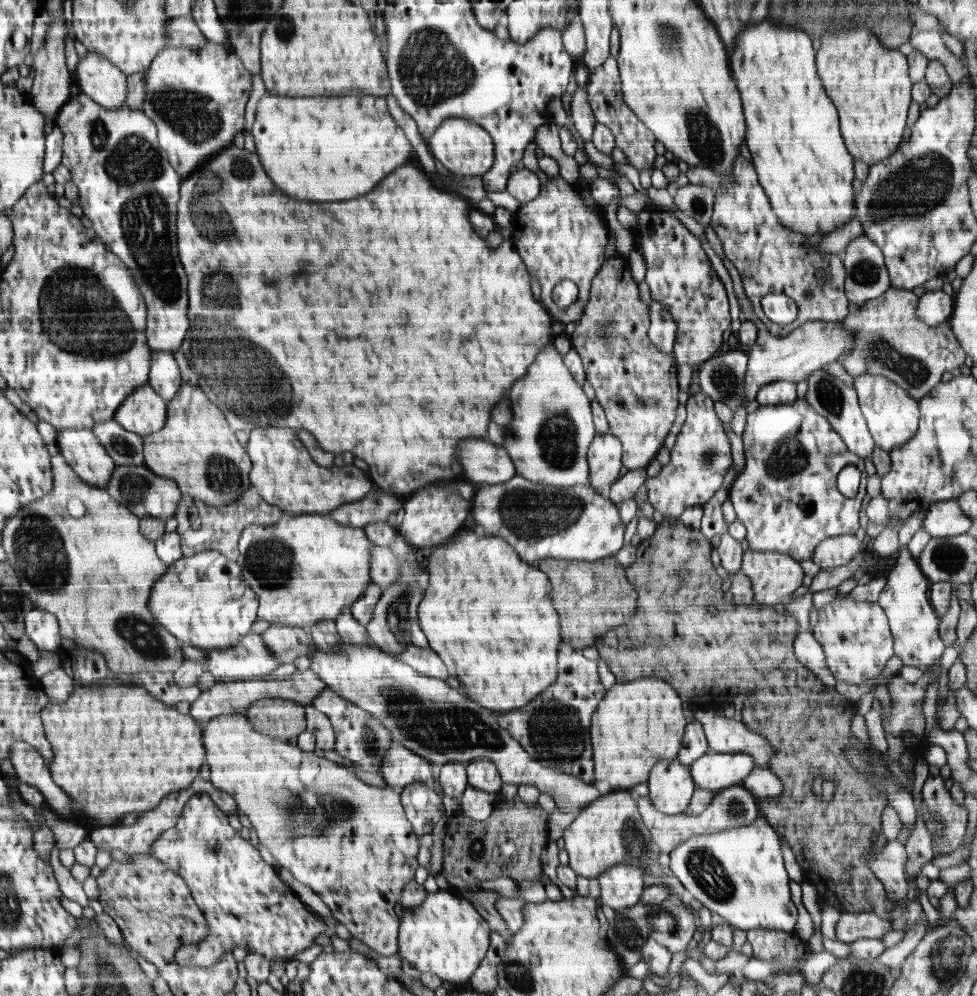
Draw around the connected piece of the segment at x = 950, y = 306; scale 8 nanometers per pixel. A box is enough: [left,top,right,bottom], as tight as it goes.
[916,289,954,326]

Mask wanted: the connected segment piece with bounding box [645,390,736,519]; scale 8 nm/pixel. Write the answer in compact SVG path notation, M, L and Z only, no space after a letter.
M701 390L694 393L693 395L684 397L685 408L687 410L687 417L681 431L676 436L676 444L671 450L670 461L666 463L666 465L661 466L661 470L656 476L647 477L645 480L646 484L646 492L648 492L648 501L652 506L661 512L663 515L670 515L672 518L676 519L686 508L689 506L703 506L708 503L712 496L716 495L716 492L719 492L720 486L722 486L722 480L726 480L726 472L732 472L732 465L736 464L736 440L732 440L732 432L728 432L728 420L724 420L724 424L722 420L718 416L720 416L720 408L716 408L716 400L712 400L712 397L706 395Z

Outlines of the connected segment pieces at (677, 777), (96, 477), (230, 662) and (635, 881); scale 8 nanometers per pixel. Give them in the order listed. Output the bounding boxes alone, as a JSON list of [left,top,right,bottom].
[[647,760,694,814],[56,429,116,490],[204,633,281,683],[598,864,646,911]]

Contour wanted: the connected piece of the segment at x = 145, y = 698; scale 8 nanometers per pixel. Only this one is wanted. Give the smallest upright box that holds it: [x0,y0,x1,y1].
[41,678,207,829]

